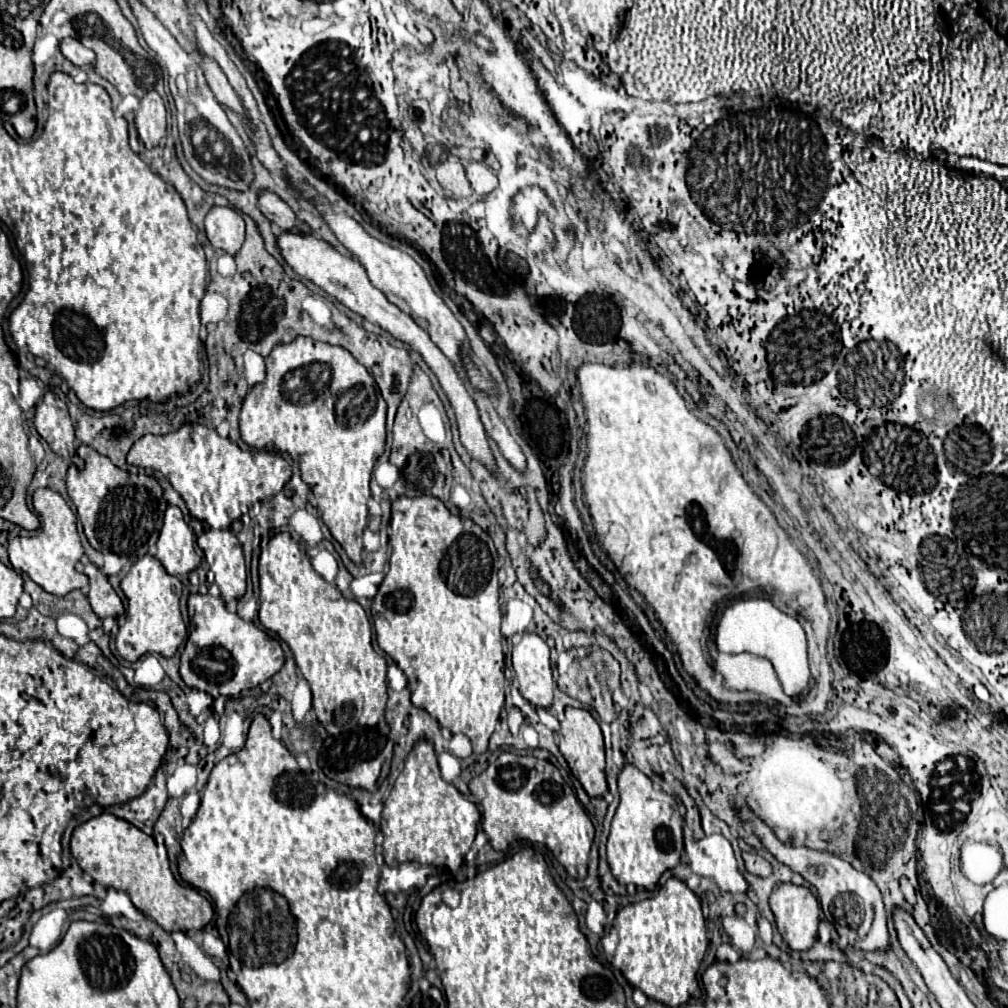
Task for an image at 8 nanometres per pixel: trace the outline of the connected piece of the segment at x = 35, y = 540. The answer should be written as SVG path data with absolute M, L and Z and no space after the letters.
M51 488L35 490L33 506L35 506L35 514L41 520L41 528L35 536L16 537L8 541L8 556L13 568L29 574L29 578L35 584L39 584L43 590L55 596L63 596L63 594L69 594L71 590L87 586L89 578L75 570L75 564L83 556L83 546L77 534L77 518L73 510Z

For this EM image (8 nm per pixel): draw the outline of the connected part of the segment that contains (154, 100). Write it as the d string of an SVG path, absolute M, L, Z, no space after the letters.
M155 90L147 92L147 96L141 100L141 106L135 114L135 124L145 148L159 146L167 132L167 110L163 98Z

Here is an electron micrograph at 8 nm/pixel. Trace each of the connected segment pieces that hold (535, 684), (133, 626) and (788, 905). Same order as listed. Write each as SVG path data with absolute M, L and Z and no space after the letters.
M533 632L523 634L521 642L513 646L512 668L521 696L535 708L549 708L553 702L553 672L545 640Z
M147 554L139 558L127 576L121 580L121 590L127 596L129 608L127 608L127 620L119 628L115 638L117 652L127 662L137 662L143 654L161 654L165 658L173 656L177 648L187 638L187 626L179 612L179 598L181 598L181 582L167 574L163 564Z
M779 884L769 898L769 908L783 942L791 950L809 950L813 946L817 940L819 902L809 888Z

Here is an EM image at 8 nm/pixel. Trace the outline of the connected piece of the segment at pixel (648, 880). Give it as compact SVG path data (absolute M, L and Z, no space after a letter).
M625 764L619 774L621 802L611 822L607 838L607 860L621 886L635 884L655 890L661 874L679 864L683 854L683 816L673 796L653 788L653 782L633 764Z

